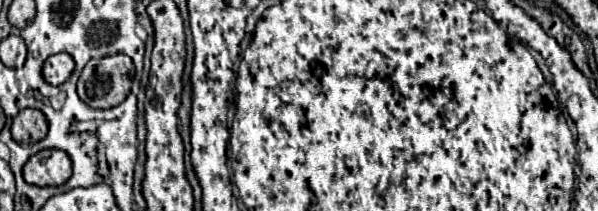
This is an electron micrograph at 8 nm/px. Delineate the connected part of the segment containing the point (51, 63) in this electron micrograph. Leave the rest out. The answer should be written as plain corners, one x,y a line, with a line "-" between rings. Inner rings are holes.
62,52
62,54
52,54
44,62
42,74
44,74
46,82
50,82
52,86
60,86
70,78
72,70
74,70
74,58
70,54

